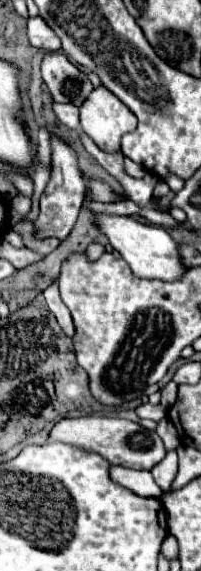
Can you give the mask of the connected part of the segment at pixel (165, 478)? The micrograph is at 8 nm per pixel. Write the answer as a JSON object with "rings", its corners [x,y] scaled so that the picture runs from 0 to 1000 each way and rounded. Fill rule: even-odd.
{"rings":[[[851,790],[821,797],[811,807],[791,807],[761,821],[751,821],[751,832],[771,839],[771,846],[811,856],[811,860],[841,860],[871,835],[881,835],[881,793]]]}

